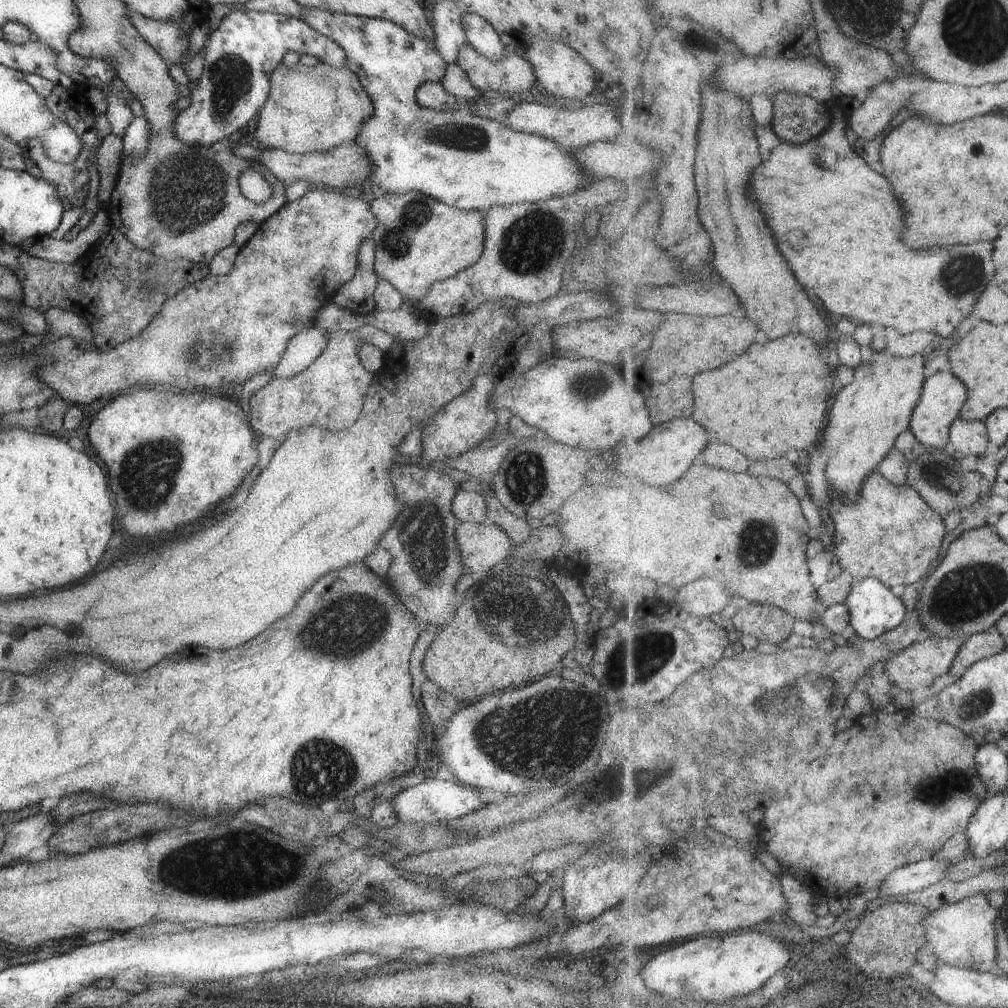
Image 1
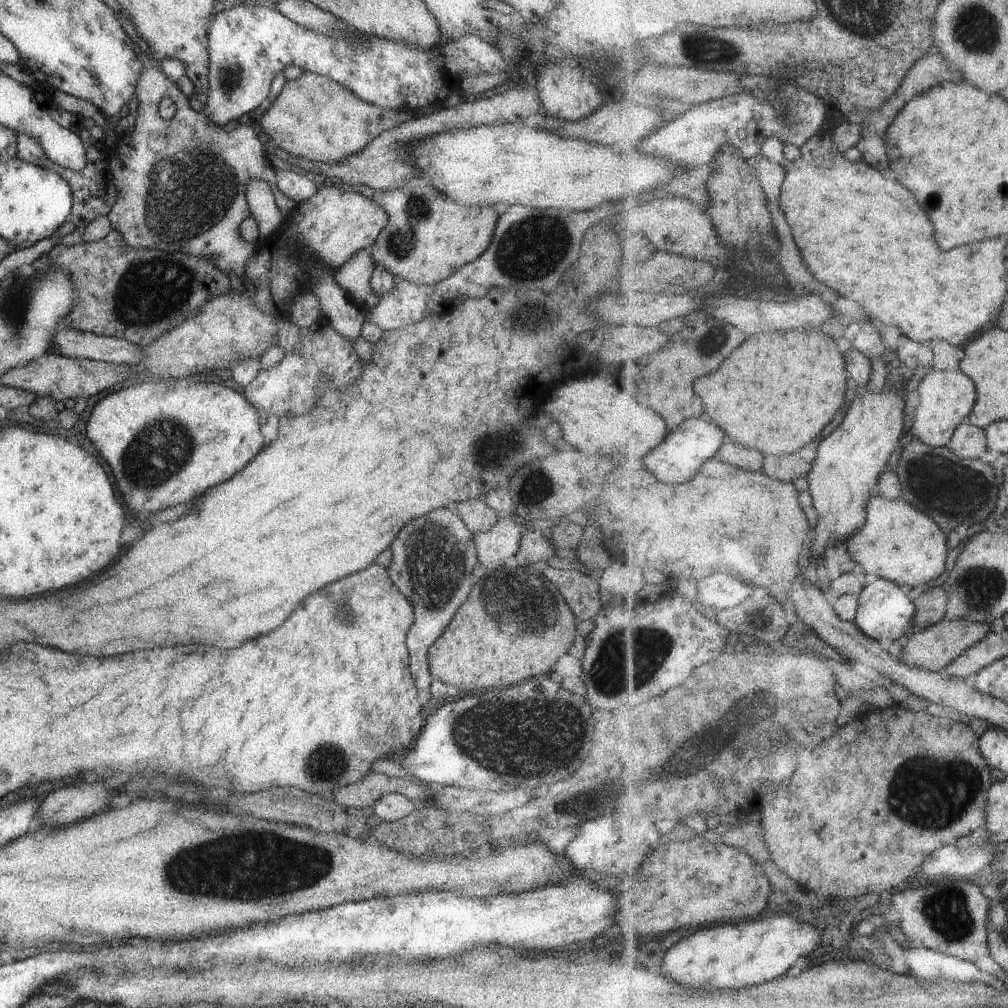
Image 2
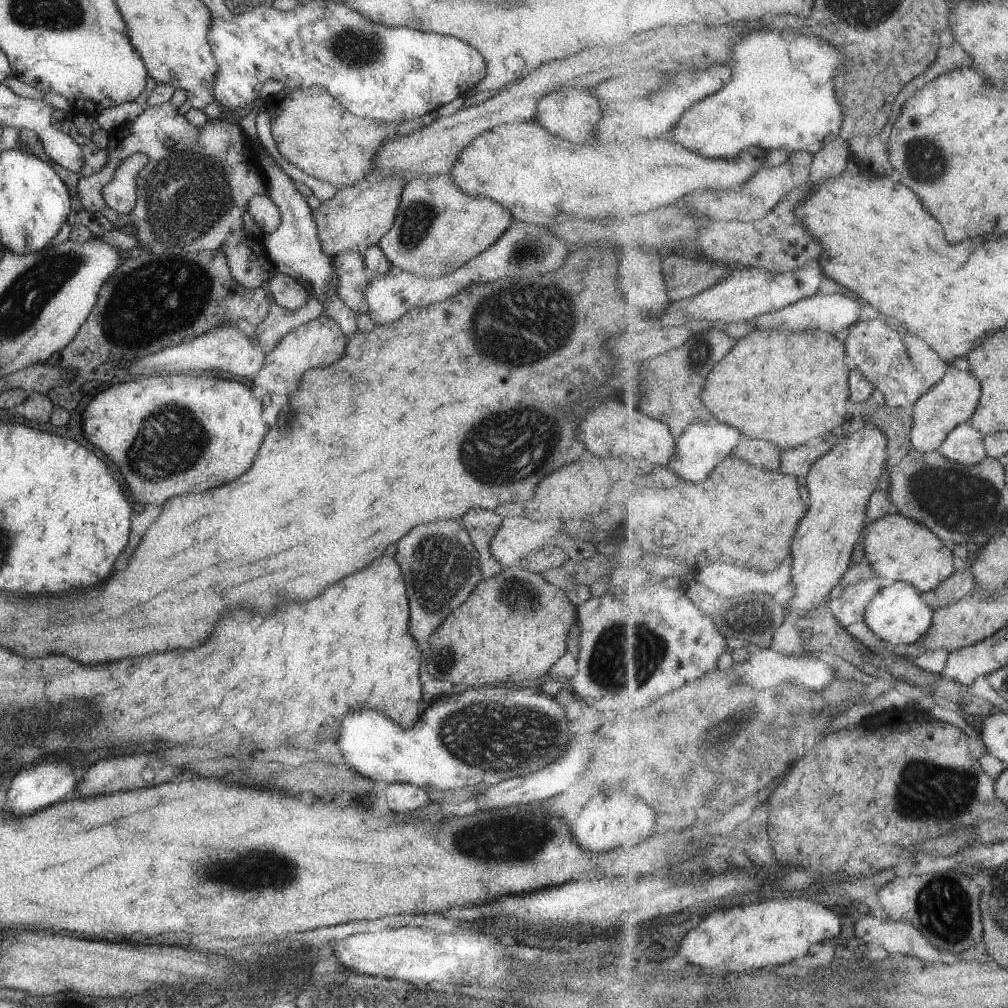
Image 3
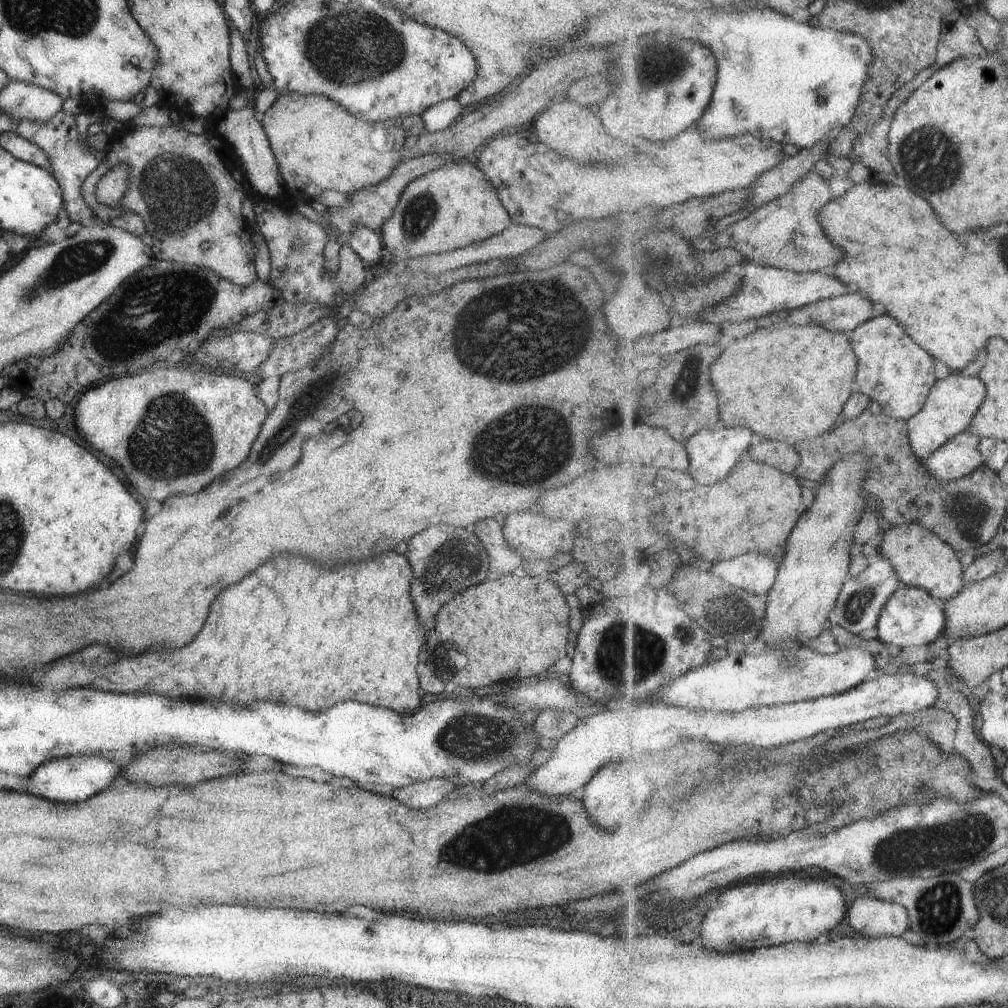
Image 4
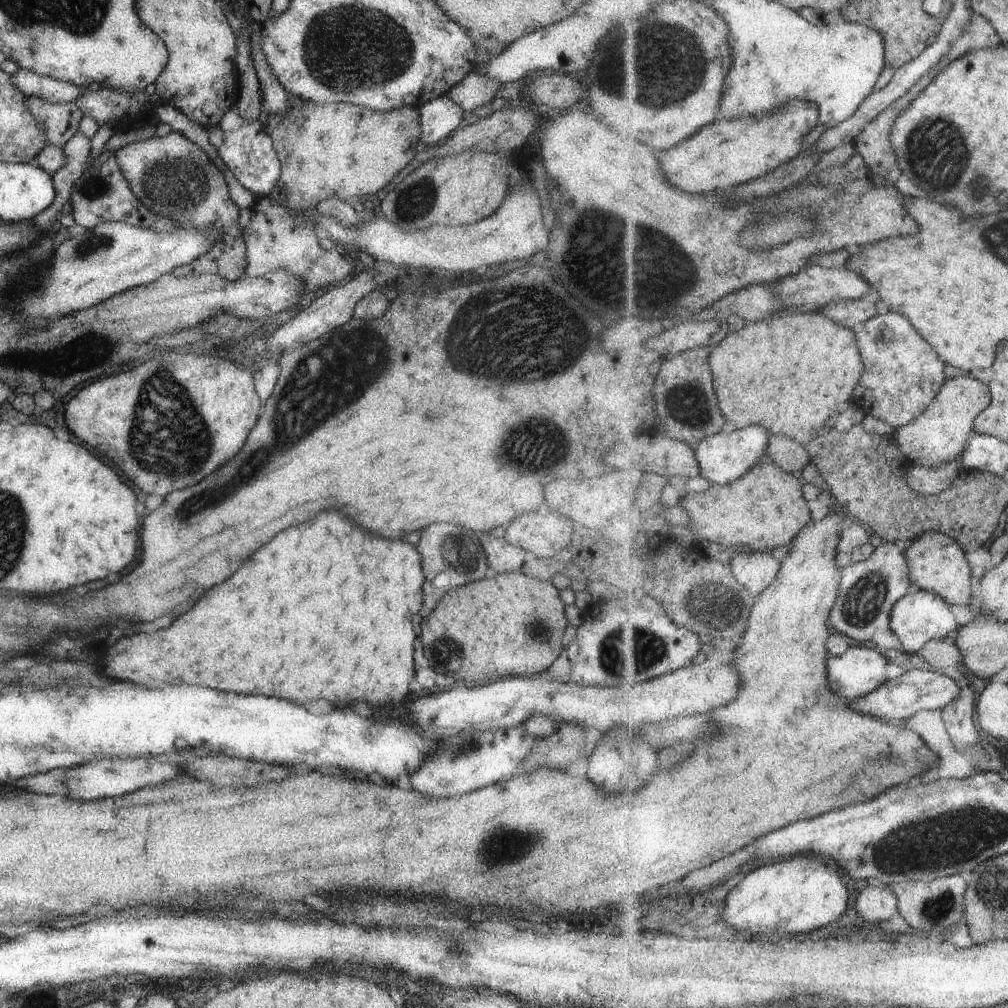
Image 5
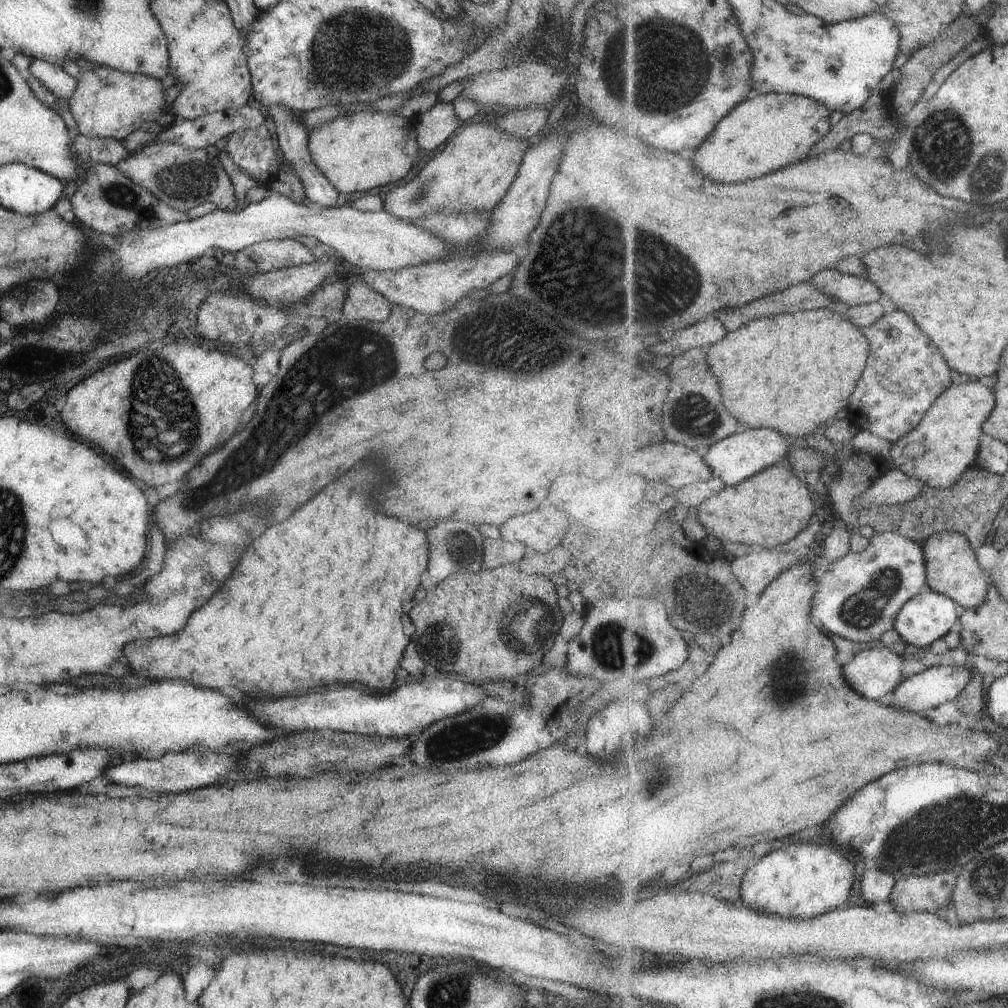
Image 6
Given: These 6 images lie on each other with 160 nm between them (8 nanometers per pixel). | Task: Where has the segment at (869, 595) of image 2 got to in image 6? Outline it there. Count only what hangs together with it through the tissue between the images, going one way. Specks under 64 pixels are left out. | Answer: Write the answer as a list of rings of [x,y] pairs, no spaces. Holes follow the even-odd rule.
[[[925,590],[919,596],[915,596],[906,607],[899,612],[895,630],[904,642],[915,647],[926,648],[937,640],[943,639],[954,629],[959,628],[961,618],[957,616],[957,604],[955,600],[933,590]]]

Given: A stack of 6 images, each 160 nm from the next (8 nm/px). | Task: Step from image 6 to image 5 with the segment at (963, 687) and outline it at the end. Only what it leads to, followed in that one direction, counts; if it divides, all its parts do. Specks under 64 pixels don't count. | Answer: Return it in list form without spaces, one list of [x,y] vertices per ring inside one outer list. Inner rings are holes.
[[[913,669],[907,671],[895,679],[889,679],[883,686],[876,688],[869,695],[849,701],[850,707],[857,712],[867,712],[871,716],[879,716],[881,720],[891,723],[891,720],[899,720],[899,723],[921,710],[941,710],[949,703],[954,702],[959,696],[958,684],[949,676],[940,672],[926,671],[925,669]]]

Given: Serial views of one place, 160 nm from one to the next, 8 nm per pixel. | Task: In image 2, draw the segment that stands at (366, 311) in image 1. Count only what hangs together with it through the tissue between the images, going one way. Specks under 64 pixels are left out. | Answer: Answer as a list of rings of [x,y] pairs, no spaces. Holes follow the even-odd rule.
[[[359,249],[338,269],[333,278],[347,298],[360,310],[368,311],[377,304],[378,298],[370,285],[370,276],[375,267],[369,249]]]

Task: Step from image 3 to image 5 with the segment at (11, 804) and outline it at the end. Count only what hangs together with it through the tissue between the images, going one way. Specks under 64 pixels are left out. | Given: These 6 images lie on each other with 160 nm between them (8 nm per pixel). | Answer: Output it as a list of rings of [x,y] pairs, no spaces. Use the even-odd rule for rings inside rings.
[[[130,757],[125,759],[103,758],[97,761],[91,760],[86,764],[70,767],[65,772],[65,788],[69,798],[79,800],[93,800],[93,798],[107,798],[115,794],[125,794],[131,790],[137,790],[145,784],[159,784],[167,778],[173,778],[179,774],[180,764],[158,762],[154,757]]]

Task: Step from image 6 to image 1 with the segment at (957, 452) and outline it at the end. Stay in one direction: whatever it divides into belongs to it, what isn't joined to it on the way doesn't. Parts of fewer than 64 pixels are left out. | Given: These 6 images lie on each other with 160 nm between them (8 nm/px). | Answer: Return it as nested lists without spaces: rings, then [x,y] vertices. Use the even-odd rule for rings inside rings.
[[[937,371],[924,383],[922,398],[915,409],[909,430],[916,440],[927,448],[943,449],[949,442],[952,442],[950,439],[952,424],[961,415],[967,399],[969,399],[969,392],[966,384],[963,384],[959,377],[956,377],[951,371]]]

